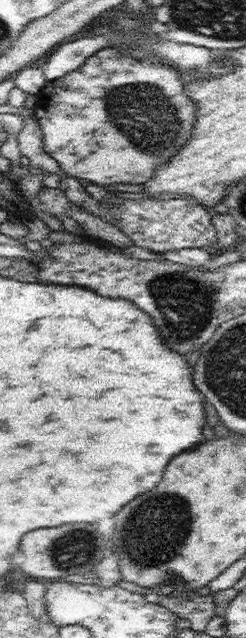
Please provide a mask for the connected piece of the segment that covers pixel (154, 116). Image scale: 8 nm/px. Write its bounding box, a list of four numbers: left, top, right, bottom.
[32,46,197,186]

